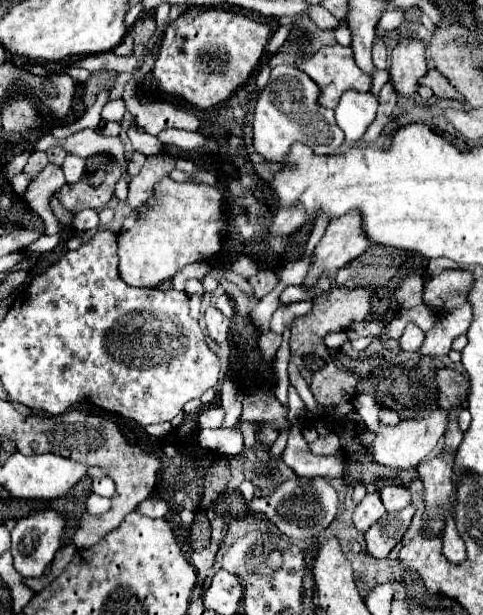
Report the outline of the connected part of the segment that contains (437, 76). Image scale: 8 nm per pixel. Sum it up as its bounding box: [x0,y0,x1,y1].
[420,69,464,101]

